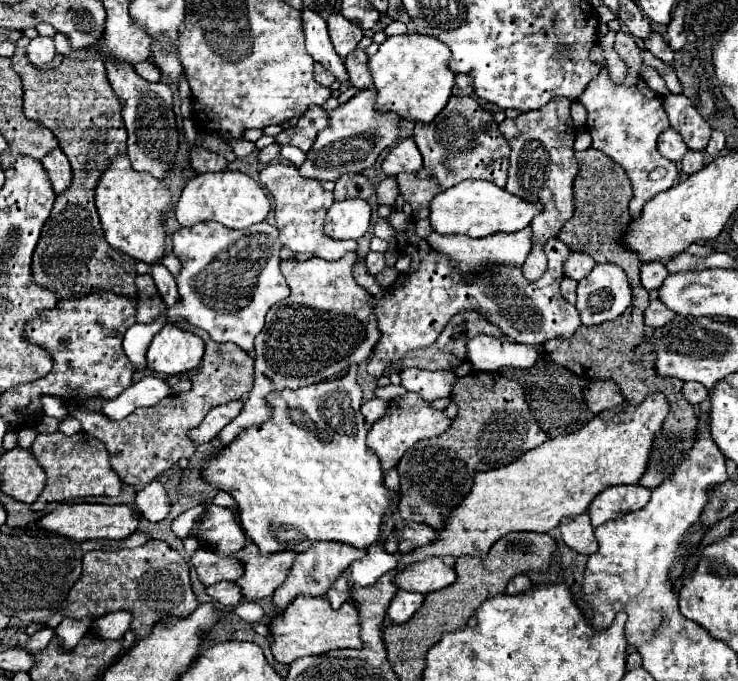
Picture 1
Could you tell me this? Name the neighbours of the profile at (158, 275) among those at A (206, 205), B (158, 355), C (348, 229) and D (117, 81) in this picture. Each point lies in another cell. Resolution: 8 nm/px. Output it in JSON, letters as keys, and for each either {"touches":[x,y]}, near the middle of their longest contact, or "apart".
{"A":"apart","B":"apart","C":"apart","D":"apart"}

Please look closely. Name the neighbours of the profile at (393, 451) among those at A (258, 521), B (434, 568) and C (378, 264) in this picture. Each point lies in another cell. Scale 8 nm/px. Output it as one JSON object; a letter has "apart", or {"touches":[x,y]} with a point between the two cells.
{"A":{"touches":[374,452]},"B":"apart","C":"apart"}

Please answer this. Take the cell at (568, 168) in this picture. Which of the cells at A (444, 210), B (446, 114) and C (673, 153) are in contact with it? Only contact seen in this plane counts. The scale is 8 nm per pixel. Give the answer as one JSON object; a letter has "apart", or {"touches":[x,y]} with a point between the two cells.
{"A":{"touches":[527,201]},"B":{"touches":[509,153]},"C":"apart"}

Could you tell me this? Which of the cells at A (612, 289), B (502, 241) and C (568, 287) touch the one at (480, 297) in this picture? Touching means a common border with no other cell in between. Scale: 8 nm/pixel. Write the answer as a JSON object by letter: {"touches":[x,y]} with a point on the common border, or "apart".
{"A":{"touches":[578,314]},"B":{"touches":[461,268]},"C":{"touches":[562,294]}}

